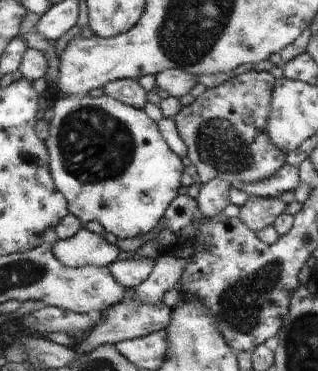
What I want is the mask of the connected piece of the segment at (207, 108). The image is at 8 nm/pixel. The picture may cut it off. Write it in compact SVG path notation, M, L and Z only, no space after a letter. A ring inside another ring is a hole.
M254 70L228 77L223 83L194 98L190 107L181 107L173 117L174 128L177 129L178 137L186 145L186 157L190 165L196 169L200 184L215 178L226 181L229 186L232 186L232 183L254 183L272 177L280 167L285 165L284 153L278 151L268 139L268 135L264 133L274 79L270 73L258 73Z

